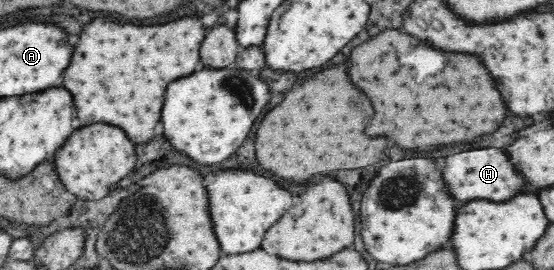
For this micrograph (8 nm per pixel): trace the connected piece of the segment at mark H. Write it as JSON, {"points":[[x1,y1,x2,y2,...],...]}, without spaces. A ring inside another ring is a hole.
{"points":[[483,148,483,150,467,150,453,156,443,158,443,170,441,178,451,194,453,200,491,200,491,202,507,202,513,198,523,186,521,178,513,172,511,162,507,162,507,156,497,148]]}

